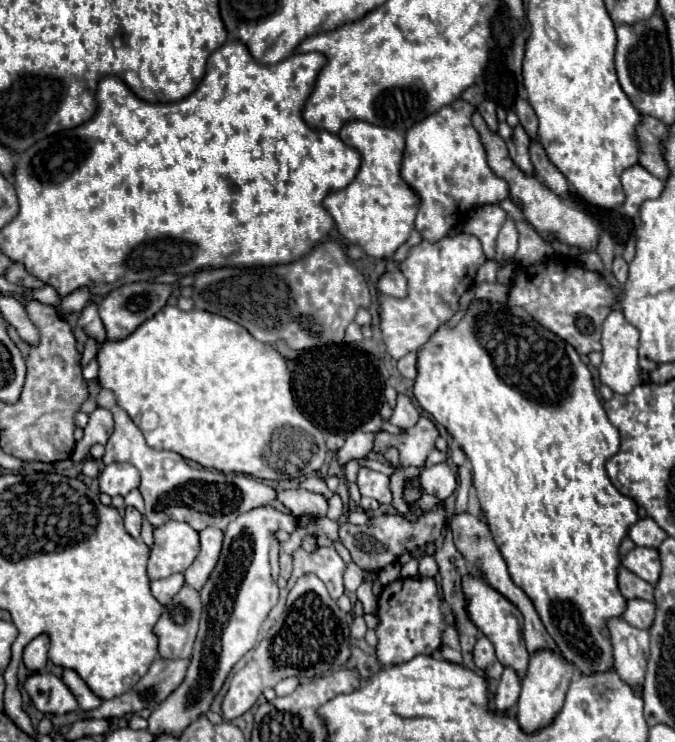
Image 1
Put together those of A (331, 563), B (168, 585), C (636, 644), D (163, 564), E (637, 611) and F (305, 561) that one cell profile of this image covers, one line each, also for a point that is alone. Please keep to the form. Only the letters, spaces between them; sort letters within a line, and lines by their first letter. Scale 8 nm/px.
A F
B
C
D
E

